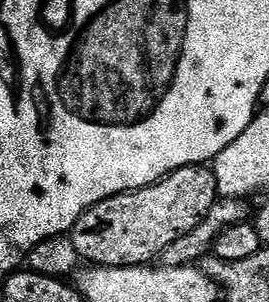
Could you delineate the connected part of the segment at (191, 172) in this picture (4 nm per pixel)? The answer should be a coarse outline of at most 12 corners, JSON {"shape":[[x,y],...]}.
{"shape":[[210,166],[93,205],[84,264],[151,265],[213,209]]}

